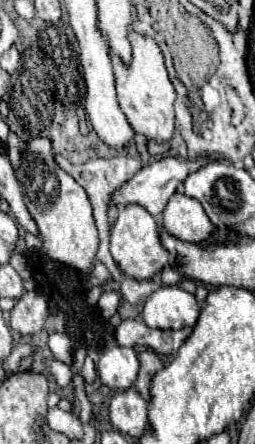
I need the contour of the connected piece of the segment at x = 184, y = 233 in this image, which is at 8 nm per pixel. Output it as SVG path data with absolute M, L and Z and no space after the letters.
M175 193L165 211L163 227L177 239L187 243L201 243L213 233L213 223L209 221L203 205L183 193Z

